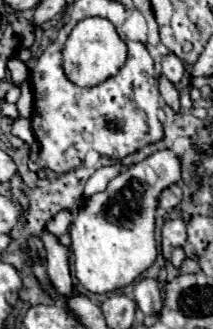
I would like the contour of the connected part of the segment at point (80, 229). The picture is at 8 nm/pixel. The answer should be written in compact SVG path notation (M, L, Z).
M164 149L128 167L116 175L104 191L86 199L68 231L72 239L74 273L84 289L92 293L122 289L154 263L158 255L154 239L158 197L162 189L178 183L178 179L180 159L170 149Z

